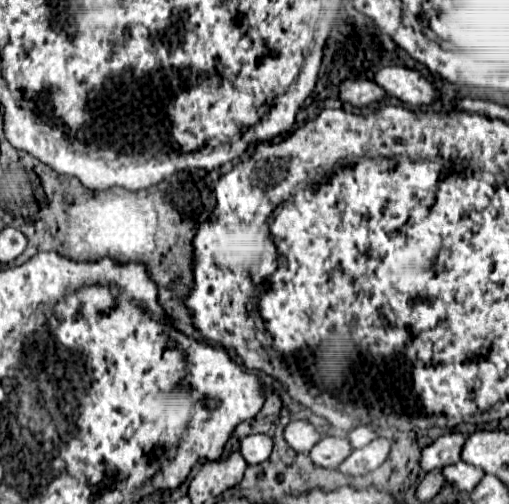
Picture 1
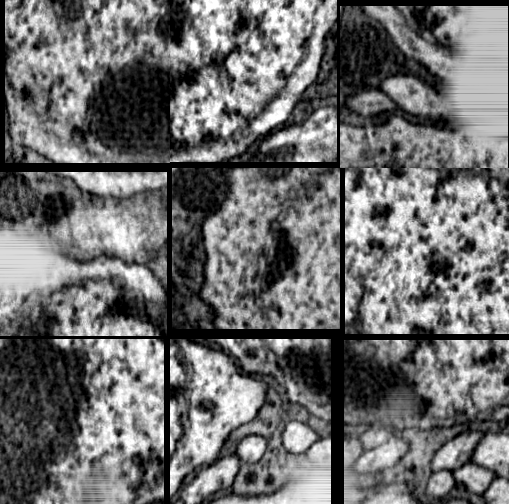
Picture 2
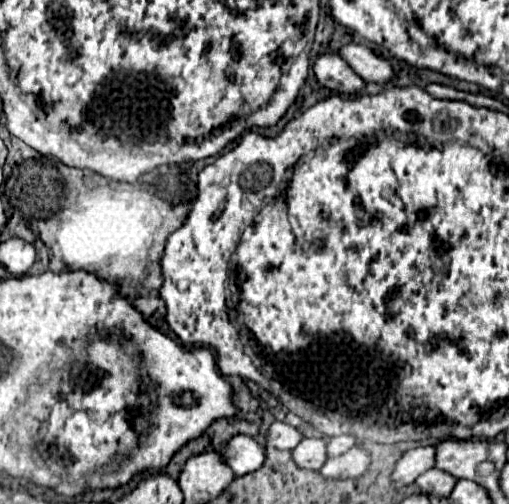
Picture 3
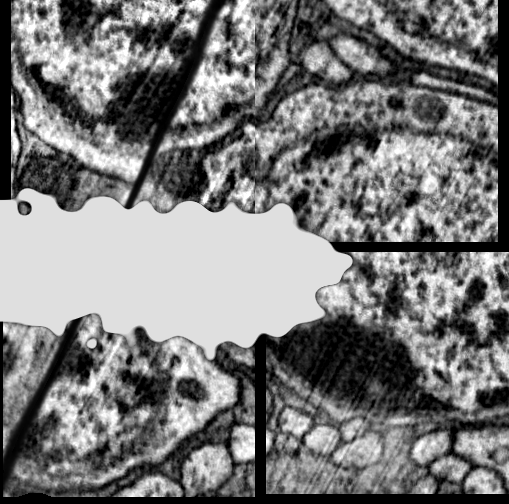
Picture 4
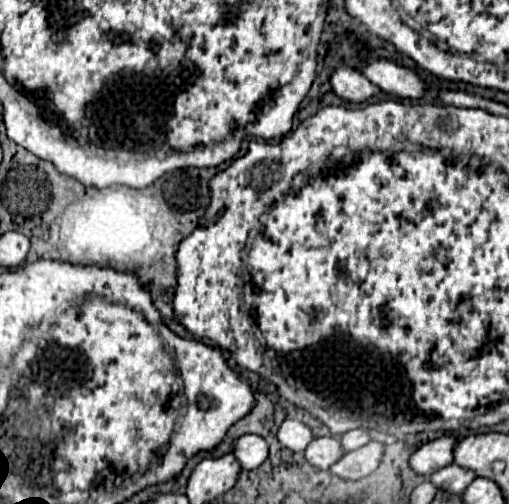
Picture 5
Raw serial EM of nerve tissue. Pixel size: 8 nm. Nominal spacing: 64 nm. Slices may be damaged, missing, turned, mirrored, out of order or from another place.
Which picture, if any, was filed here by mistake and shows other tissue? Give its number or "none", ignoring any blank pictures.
none

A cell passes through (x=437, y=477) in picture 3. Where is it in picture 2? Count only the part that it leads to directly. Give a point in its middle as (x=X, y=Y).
(x=475, y=479)

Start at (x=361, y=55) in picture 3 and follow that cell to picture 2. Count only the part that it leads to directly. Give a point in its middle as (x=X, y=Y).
(x=414, y=95)

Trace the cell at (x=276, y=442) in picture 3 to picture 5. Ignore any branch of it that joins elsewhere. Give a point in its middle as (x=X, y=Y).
(x=292, y=434)

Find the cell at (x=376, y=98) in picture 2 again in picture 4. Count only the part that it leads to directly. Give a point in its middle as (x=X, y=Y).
(x=318, y=59)

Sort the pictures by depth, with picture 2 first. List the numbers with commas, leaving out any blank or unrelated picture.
2, 1, 5, 4, 3

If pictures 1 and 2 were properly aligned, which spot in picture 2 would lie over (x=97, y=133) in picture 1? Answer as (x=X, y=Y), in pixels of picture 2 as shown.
(x=101, y=128)

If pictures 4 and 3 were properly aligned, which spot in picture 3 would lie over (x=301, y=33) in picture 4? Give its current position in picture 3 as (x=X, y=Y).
(x=323, y=49)

